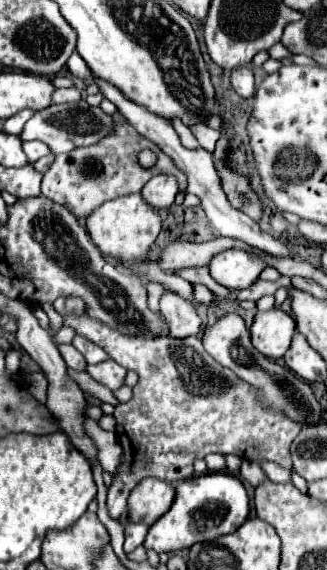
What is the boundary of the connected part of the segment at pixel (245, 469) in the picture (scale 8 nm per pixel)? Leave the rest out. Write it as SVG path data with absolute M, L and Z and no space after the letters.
M242 460L242 468L240 468L240 474L242 474L242 478L250 480L250 482L254 484L254 487L258 486L258 482L260 482L260 480L266 480L266 476L264 476L262 468L260 468L258 464L250 462L250 460Z

